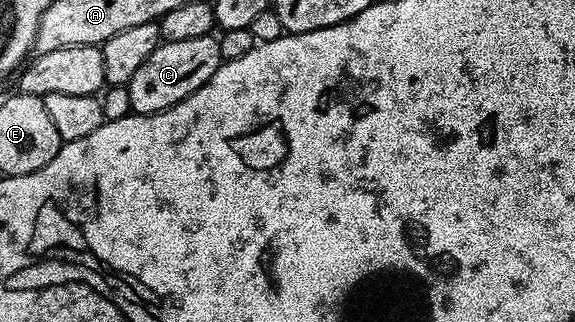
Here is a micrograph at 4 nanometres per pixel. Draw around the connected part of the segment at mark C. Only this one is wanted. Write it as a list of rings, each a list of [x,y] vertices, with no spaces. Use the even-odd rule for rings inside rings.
[[[214,34],[200,38],[184,38],[184,42],[167,40],[159,43],[158,48],[152,50],[148,58],[144,58],[144,66],[140,66],[140,70],[132,74],[129,84],[125,85],[131,113],[147,116],[171,108],[173,104],[178,104],[196,90],[200,90],[200,86],[204,86],[204,82],[208,82],[208,78],[216,74],[222,62],[218,36]]]

